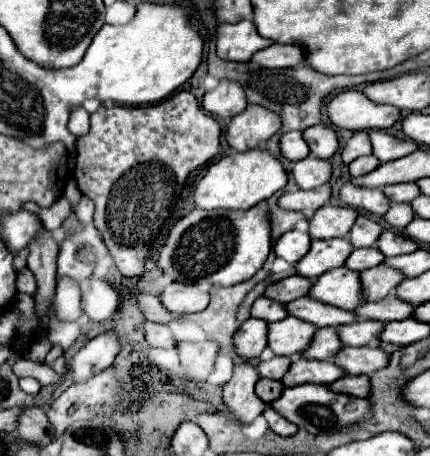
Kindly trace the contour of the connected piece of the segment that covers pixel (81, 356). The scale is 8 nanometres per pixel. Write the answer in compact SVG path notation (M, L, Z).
M106 332L106 334L100 334L92 340L88 340L76 354L74 358L70 360L68 364L68 378L70 382L78 384L78 382L84 382L88 380L90 376L98 374L100 370L106 370L116 354L120 352L120 340L114 332Z

